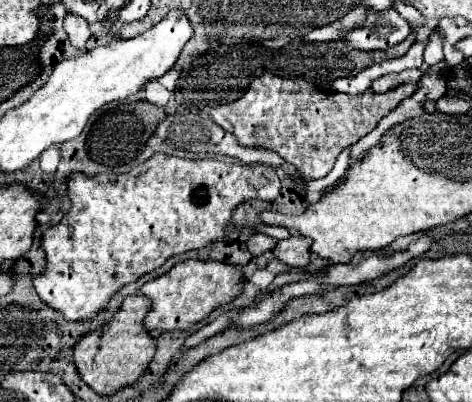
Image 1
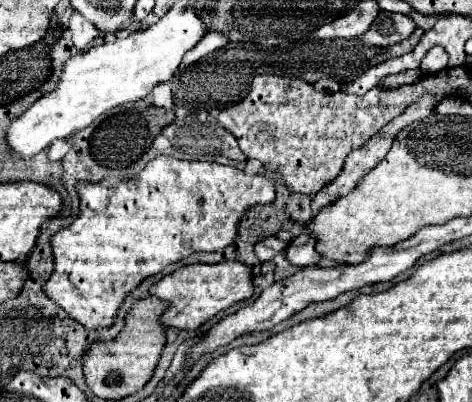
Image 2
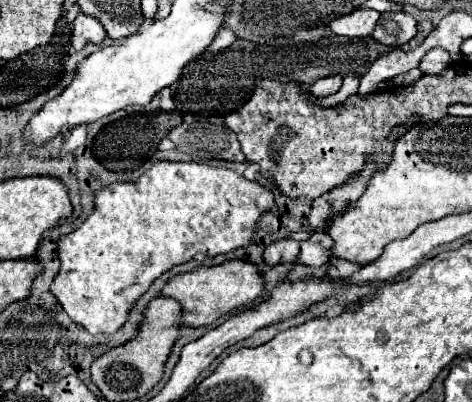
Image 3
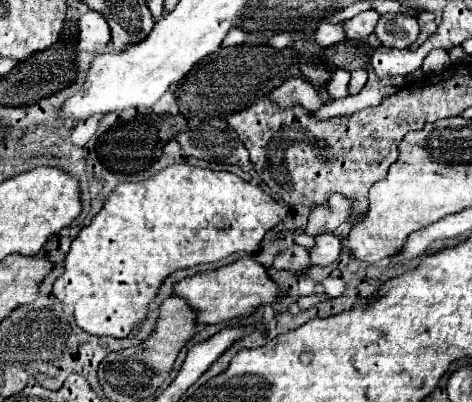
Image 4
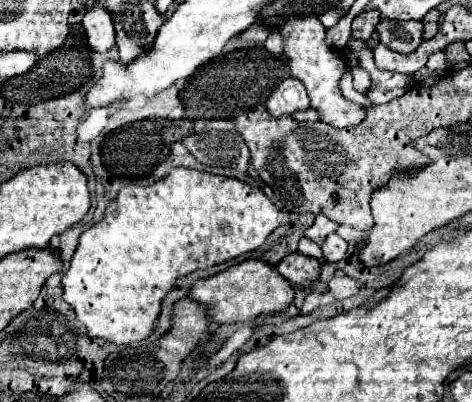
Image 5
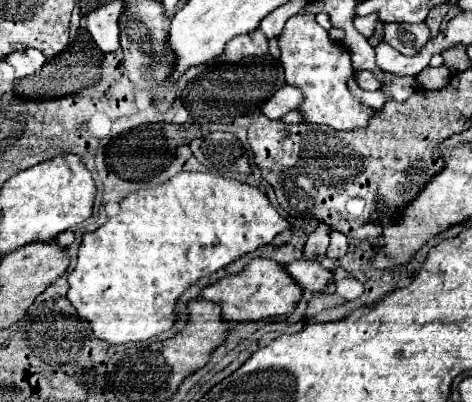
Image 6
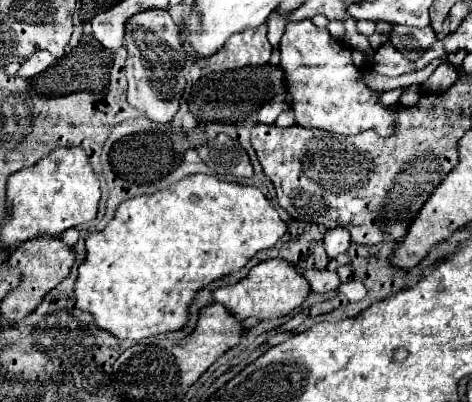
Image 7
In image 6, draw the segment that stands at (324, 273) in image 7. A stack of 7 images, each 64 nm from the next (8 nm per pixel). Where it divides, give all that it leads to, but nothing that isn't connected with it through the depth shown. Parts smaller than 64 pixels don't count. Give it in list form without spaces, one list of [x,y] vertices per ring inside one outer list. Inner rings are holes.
[[[300,258],[300,260],[286,264],[284,268],[290,274],[290,278],[296,278],[300,288],[304,288],[308,292],[320,292],[332,280],[330,270],[322,268],[322,264],[316,260]]]

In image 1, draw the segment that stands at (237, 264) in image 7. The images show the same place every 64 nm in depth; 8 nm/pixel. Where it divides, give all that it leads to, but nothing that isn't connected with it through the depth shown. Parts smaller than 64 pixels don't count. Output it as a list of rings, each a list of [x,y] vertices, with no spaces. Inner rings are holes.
[[[162,152],[150,156],[126,174],[72,174],[68,178],[70,210],[64,214],[60,224],[50,226],[42,236],[46,268],[40,274],[32,274],[34,292],[46,306],[60,312],[64,318],[88,320],[104,308],[118,288],[156,270],[166,258],[224,240],[224,226],[228,224],[234,206],[242,200],[276,200],[278,194],[280,180],[274,168],[230,164],[212,158],[184,160]]]

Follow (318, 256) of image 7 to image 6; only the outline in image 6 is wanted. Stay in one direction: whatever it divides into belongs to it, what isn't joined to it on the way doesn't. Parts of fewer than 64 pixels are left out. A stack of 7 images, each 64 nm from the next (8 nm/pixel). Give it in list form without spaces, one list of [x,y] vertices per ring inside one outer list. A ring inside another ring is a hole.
[[[318,222],[316,230],[308,234],[306,252],[304,252],[304,254],[306,254],[306,258],[316,258],[316,254],[324,256],[326,246],[328,246],[328,238],[330,238],[330,232],[332,232],[332,228],[330,228],[330,226],[326,226],[326,224]]]

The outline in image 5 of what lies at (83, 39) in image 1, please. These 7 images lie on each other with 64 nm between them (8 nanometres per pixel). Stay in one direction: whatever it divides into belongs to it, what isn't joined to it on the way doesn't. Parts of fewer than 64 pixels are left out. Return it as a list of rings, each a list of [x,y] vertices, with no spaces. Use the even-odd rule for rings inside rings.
[[[92,8],[82,18],[86,42],[92,52],[106,52],[114,46],[114,26],[106,8]]]

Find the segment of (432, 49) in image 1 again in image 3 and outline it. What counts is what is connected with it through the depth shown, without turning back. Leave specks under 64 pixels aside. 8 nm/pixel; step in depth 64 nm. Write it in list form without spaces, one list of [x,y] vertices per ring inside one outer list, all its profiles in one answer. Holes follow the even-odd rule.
[[[442,48],[430,50],[430,52],[422,58],[422,62],[420,62],[420,70],[422,70],[424,74],[440,74],[440,72],[444,72],[444,68],[448,68],[448,66],[450,66],[450,56],[448,56],[448,52],[442,50]]]

